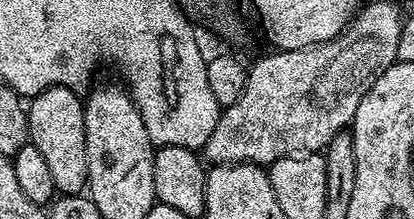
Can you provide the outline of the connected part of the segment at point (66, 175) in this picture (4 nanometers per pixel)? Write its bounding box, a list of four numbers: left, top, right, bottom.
[26,85,87,195]

